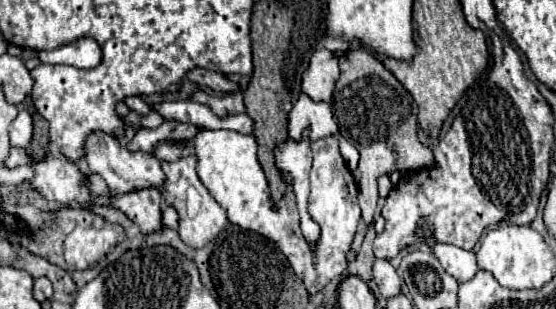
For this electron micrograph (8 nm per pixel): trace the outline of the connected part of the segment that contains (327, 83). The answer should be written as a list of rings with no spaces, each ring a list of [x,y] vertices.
[[[320,45],[310,59],[308,71],[302,77],[302,91],[316,103],[330,101],[338,79],[338,57]]]

